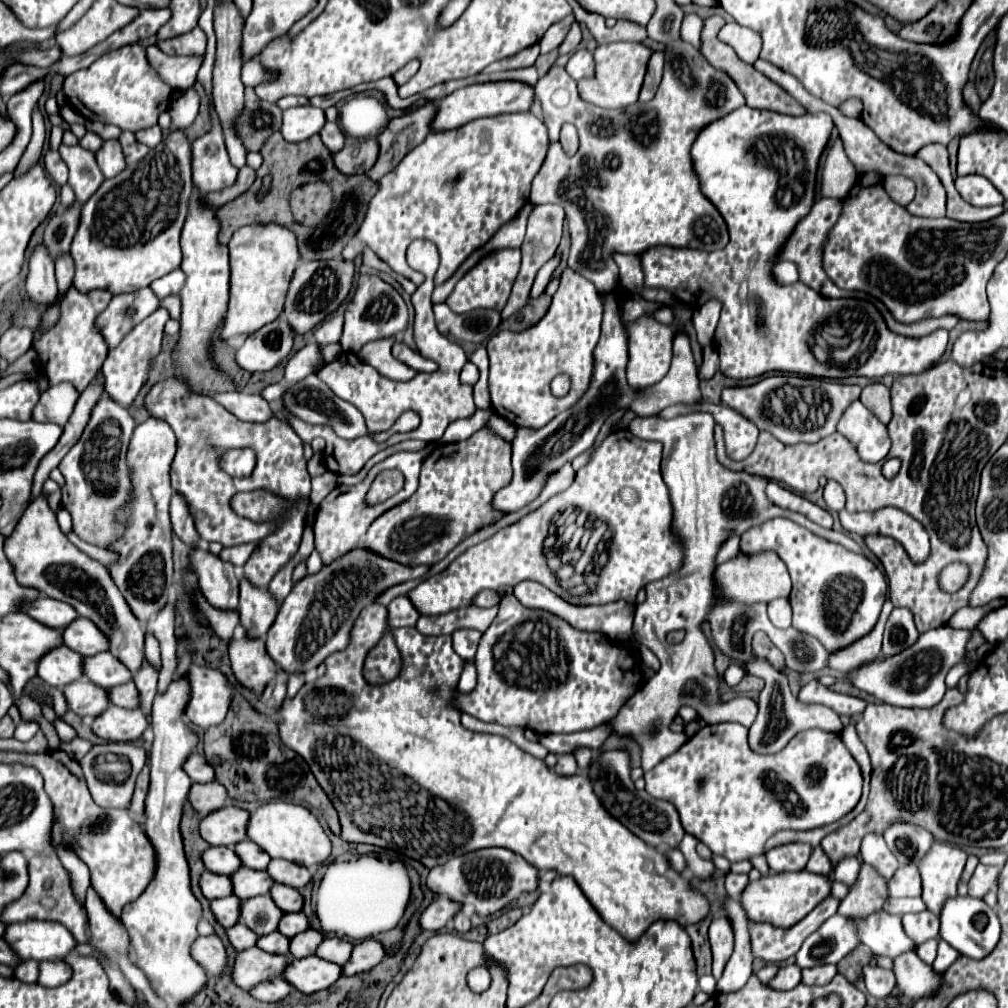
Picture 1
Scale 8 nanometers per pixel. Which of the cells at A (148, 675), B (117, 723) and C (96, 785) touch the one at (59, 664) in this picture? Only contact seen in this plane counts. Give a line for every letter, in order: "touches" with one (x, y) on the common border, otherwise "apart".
A: apart
B: apart
C: apart

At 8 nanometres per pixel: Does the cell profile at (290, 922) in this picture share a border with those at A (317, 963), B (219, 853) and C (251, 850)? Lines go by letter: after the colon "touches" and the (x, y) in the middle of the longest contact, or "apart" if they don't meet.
A: apart
B: apart
C: apart

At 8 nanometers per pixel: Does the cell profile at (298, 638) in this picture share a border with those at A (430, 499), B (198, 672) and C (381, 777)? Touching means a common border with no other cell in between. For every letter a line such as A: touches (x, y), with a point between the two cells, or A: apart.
A: touches (391, 558)
B: apart
C: touches (351, 630)

